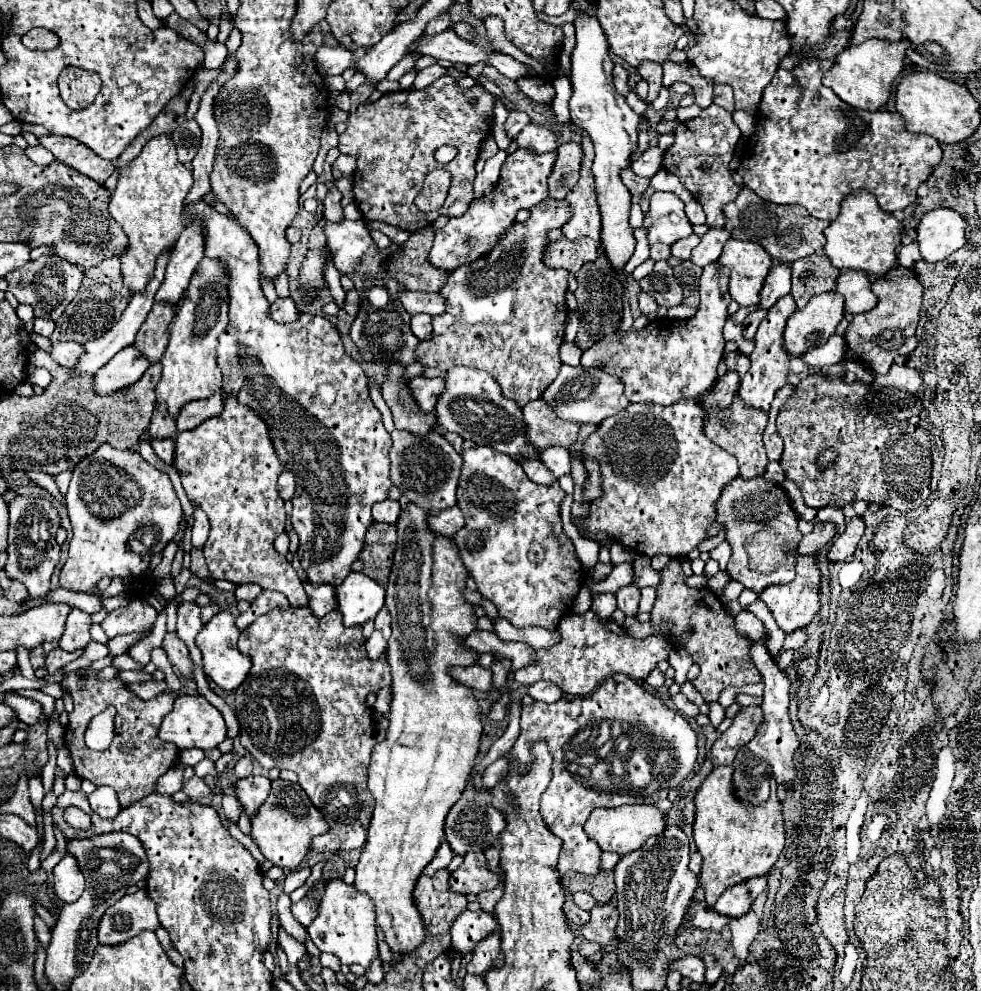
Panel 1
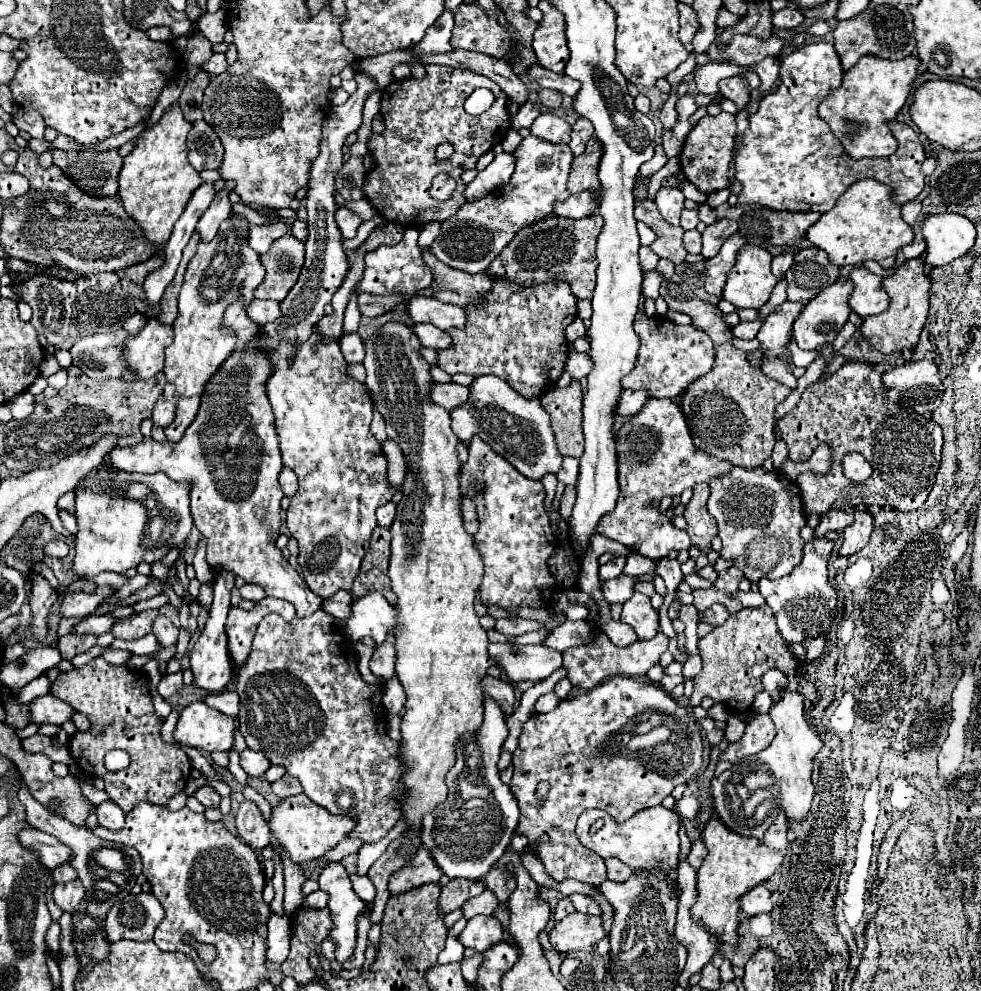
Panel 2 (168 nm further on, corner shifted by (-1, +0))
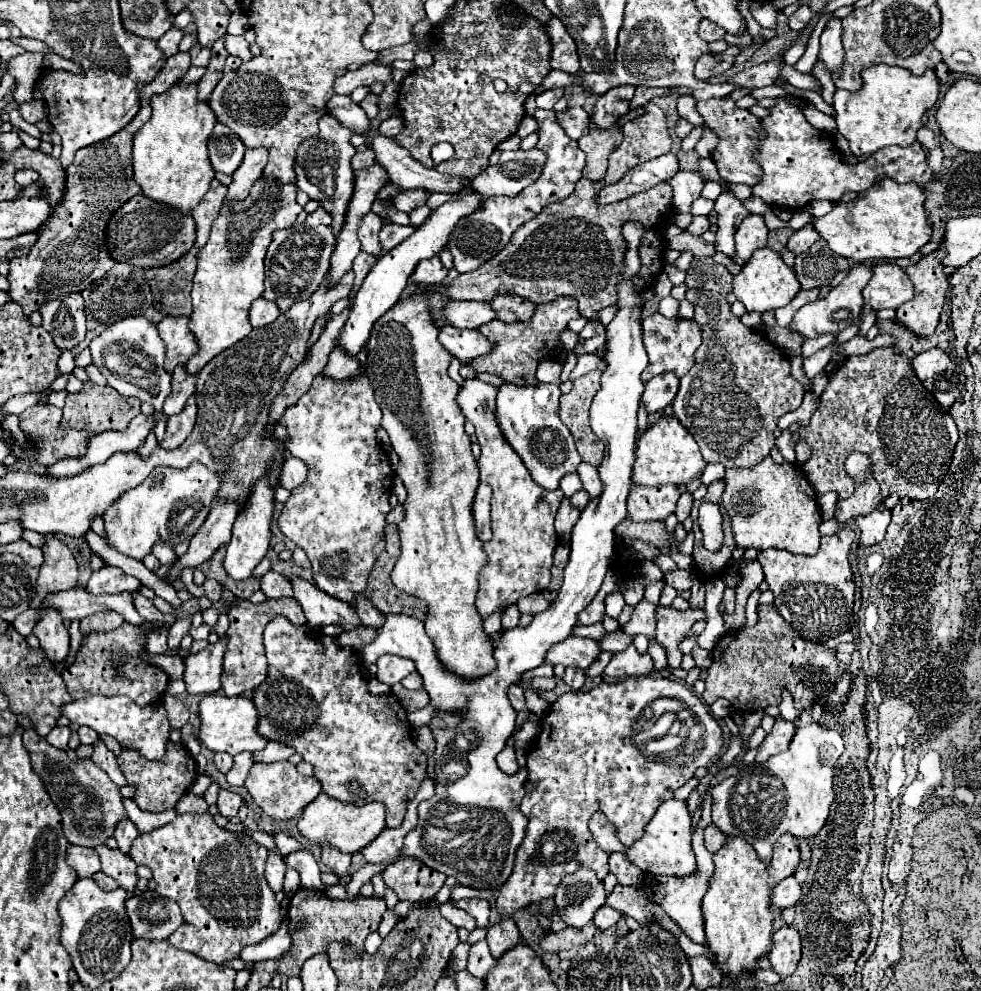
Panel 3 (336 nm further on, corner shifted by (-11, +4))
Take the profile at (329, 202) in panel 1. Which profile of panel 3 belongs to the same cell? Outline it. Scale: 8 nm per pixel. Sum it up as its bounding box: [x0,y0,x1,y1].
[359,213,383,257]

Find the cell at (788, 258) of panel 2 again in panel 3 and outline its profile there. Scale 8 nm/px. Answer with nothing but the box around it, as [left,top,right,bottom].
[787,223,821,255]

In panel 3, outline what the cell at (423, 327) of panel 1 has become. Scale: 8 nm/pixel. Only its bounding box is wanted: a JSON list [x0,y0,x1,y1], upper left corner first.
[439,325,493,365]

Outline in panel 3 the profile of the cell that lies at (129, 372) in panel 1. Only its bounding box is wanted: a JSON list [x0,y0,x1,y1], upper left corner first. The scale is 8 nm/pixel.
[157,317,199,373]

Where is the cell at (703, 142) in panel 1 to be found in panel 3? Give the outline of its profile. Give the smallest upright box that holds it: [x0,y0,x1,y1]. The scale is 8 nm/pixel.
[697,97,765,187]

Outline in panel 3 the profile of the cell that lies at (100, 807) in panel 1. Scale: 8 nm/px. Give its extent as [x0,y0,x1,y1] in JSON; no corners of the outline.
[115,819,139,855]

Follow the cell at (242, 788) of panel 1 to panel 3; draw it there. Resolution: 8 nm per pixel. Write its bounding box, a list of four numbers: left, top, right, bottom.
[265,851,285,893]

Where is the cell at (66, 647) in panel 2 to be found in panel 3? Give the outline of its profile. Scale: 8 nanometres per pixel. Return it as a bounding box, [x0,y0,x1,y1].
[81,611,125,633]

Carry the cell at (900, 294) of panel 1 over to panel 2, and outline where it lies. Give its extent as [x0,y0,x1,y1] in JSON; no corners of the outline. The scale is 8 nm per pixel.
[859,259,931,355]

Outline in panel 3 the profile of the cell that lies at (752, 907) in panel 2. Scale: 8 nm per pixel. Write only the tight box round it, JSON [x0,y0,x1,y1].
[771,877,801,909]

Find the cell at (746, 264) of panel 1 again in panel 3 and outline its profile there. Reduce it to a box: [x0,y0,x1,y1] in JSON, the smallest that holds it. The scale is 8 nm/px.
[733,247,801,313]

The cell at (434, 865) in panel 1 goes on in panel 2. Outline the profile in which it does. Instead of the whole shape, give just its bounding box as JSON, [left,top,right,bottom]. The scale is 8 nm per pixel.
[389,845,443,895]

